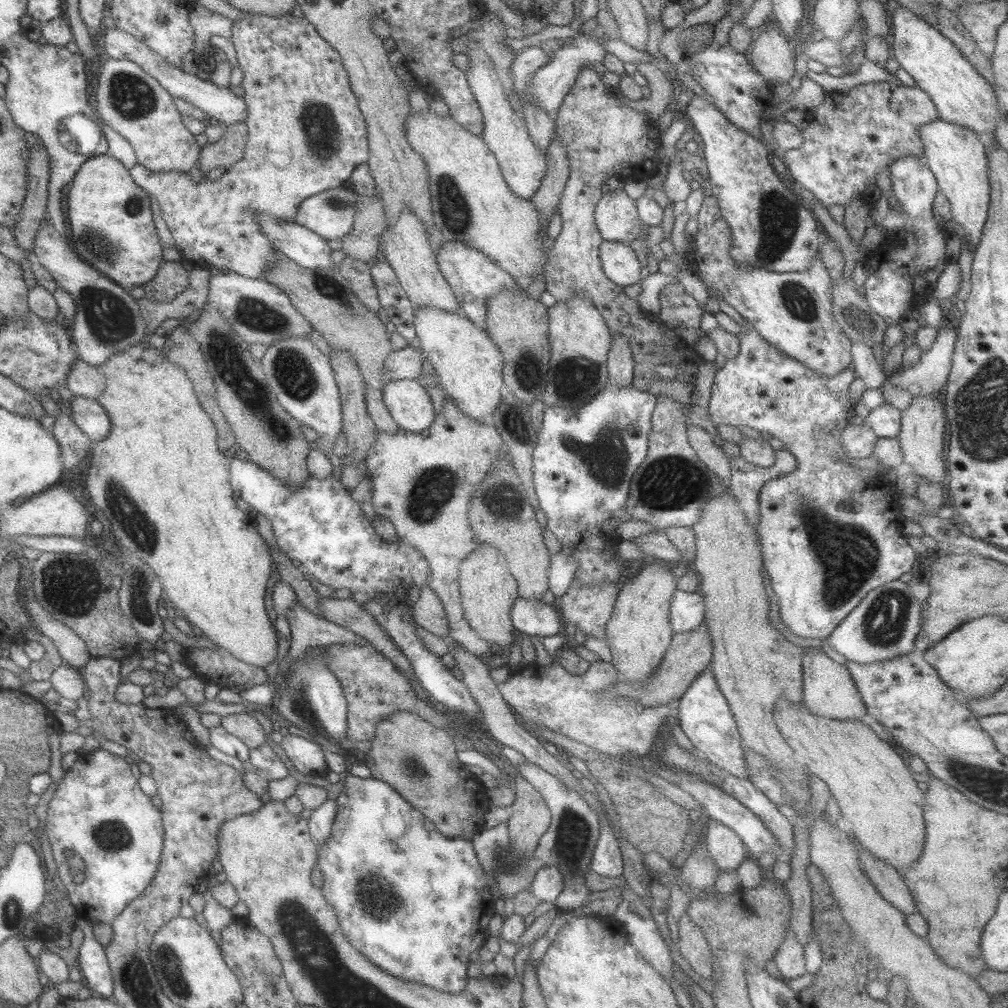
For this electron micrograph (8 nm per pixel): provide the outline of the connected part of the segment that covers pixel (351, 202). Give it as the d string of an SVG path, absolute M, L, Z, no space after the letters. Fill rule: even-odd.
M343 185L304 199L294 223L309 228L327 241L341 239L351 231L356 208L358 194L348 185Z

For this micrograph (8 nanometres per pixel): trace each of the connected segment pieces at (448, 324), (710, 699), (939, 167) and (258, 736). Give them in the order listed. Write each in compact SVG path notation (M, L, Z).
M414 306L414 326L417 337L419 338L419 343L421 346L421 350L426 354L428 360L430 360L438 380L441 384L441 392L447 393L452 400L454 400L454 404L462 411L462 414L466 416L466 418L470 418L470 420L476 420L476 422L484 423L490 420L492 423L492 418L494 416L494 409L500 404L501 398L503 397L504 391L506 390L504 377L502 376L502 368L504 368L503 354L501 350L498 348L498 345L494 342L494 339L480 327L477 327L474 323L471 322L470 319L466 318L464 314L460 311L453 313L448 311L443 311L442 309L436 307L416 307Z
M710 668L702 671L698 678L690 684L690 688L675 703L675 714L680 719L679 726L691 740L693 746L708 761L738 778L749 780L749 772L747 771L745 760L745 746L742 745L743 740L741 739L737 722Z
M938 117L936 120L917 128L924 145L921 158L937 179L938 188L951 205L952 227L968 240L972 248L980 242L983 228L990 210L990 171L988 171L988 151L984 141L971 128L948 122Z
M235 713L221 717L221 725L248 746L255 749L266 743L266 732L260 722L248 713Z

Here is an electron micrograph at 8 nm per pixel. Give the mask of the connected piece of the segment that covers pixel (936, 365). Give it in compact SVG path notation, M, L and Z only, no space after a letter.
M950 317L938 328L932 347L923 351L920 361L914 367L899 368L888 375L886 381L900 385L917 396L942 395L949 372L957 338L958 323Z

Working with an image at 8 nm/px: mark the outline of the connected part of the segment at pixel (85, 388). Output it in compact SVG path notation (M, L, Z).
M76 357L67 372L66 385L74 395L96 399L106 386L105 374Z

